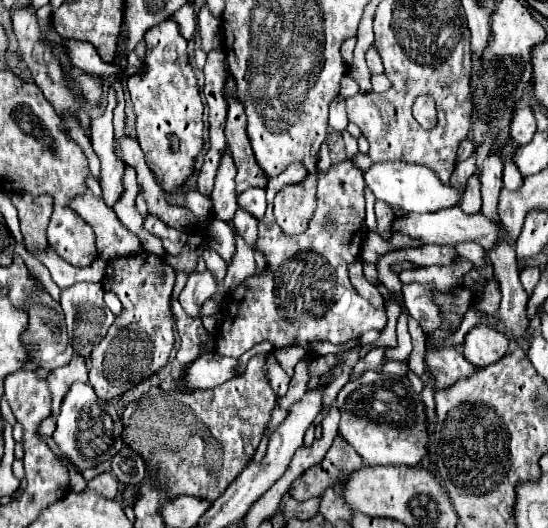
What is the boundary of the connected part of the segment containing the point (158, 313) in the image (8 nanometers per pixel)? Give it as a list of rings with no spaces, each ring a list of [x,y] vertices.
[[[140,252],[128,258],[110,260],[102,286],[112,290],[122,302],[122,312],[116,316],[106,338],[90,352],[90,386],[102,400],[122,396],[142,380],[166,366],[174,348],[174,316],[170,296],[174,288],[174,270],[158,256]]]

